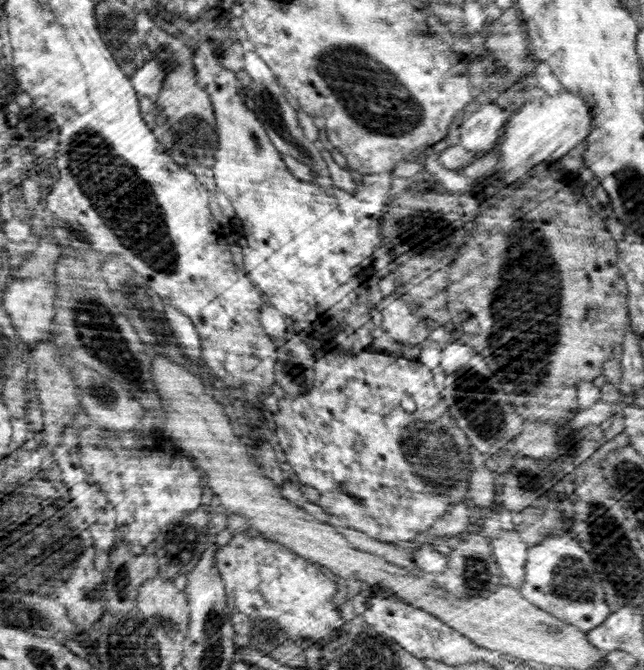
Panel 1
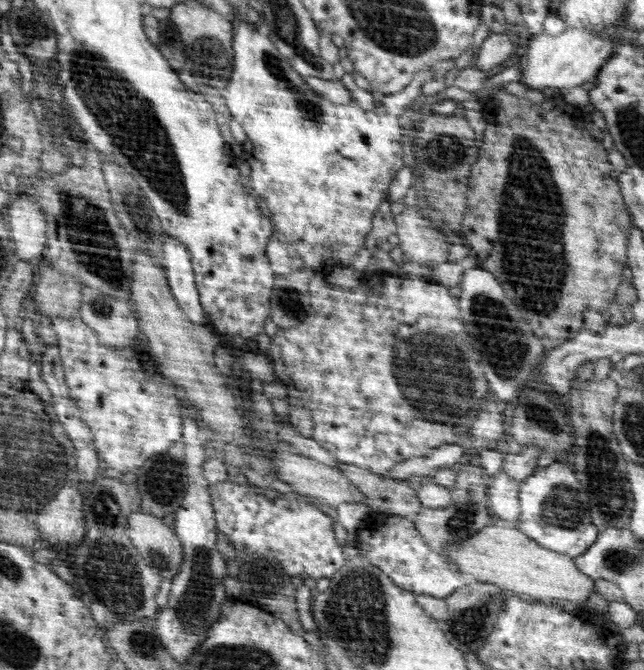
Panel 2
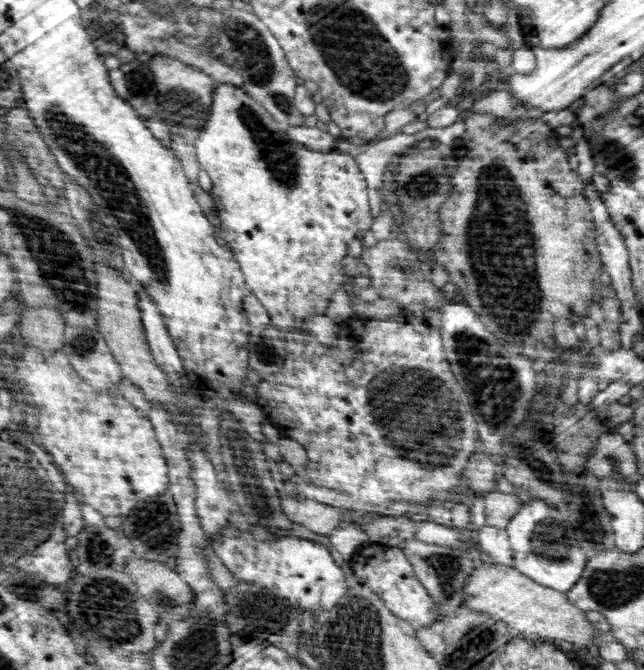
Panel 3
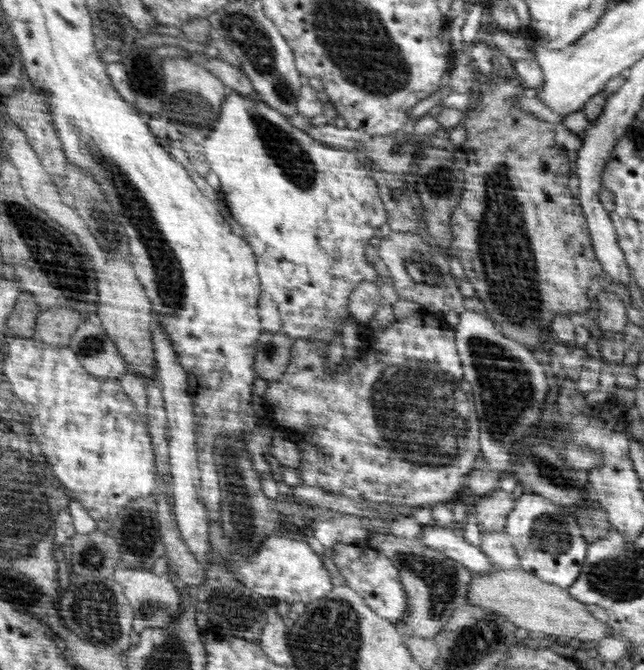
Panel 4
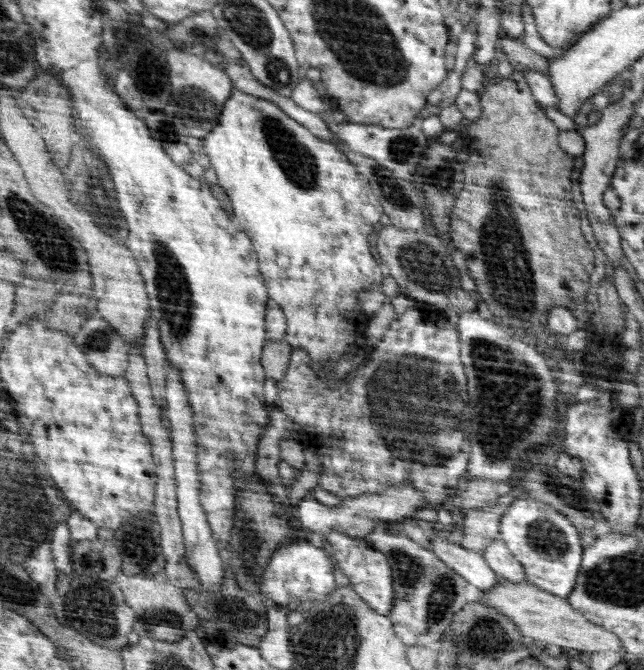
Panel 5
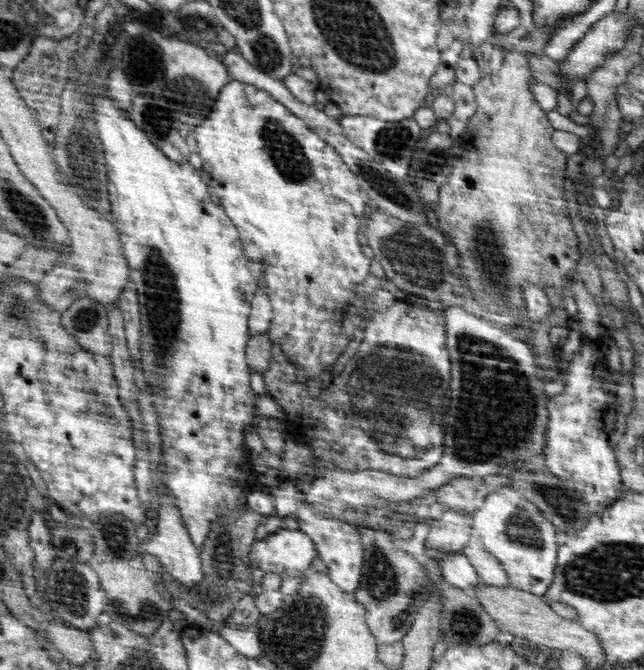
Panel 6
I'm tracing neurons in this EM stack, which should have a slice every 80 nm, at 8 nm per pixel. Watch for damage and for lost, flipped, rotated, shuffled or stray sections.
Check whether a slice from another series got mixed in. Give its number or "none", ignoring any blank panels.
none

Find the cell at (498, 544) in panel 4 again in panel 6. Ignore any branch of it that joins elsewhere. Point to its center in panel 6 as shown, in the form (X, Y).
(490, 571)

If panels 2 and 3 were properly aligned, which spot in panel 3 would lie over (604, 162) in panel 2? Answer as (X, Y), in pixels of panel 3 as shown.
(580, 182)

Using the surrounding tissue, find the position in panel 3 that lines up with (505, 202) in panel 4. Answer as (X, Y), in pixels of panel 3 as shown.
(498, 193)

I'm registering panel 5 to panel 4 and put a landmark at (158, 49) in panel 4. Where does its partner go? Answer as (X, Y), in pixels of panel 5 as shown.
(162, 44)

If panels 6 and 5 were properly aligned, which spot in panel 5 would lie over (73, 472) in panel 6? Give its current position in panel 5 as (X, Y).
(97, 491)

